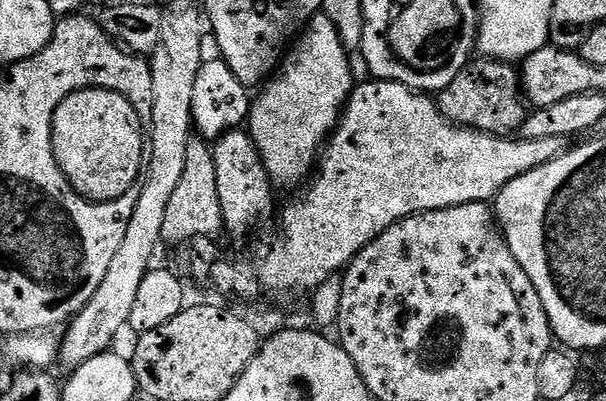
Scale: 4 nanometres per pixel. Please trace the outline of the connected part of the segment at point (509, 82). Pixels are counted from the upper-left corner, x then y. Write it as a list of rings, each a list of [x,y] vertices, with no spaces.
[[[475,57],[456,72],[448,88],[437,91],[436,101],[449,122],[470,126],[489,134],[513,135],[526,122],[528,103],[522,93],[520,74],[511,63],[500,58]]]

